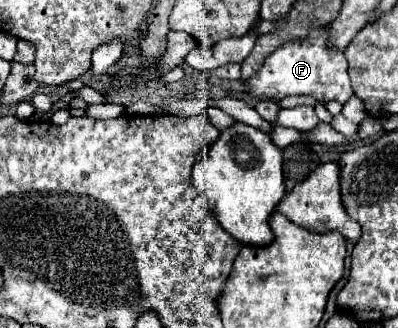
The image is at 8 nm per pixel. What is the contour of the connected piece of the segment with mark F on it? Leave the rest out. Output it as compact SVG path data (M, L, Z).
M327 28L309 30L307 40L303 42L287 42L281 48L277 48L261 66L261 70L247 80L251 96L267 96L273 100L281 100L285 96L293 94L307 94L317 98L319 102L337 100L345 104L353 96L351 80L347 74L347 60L343 52L333 52L327 46Z

